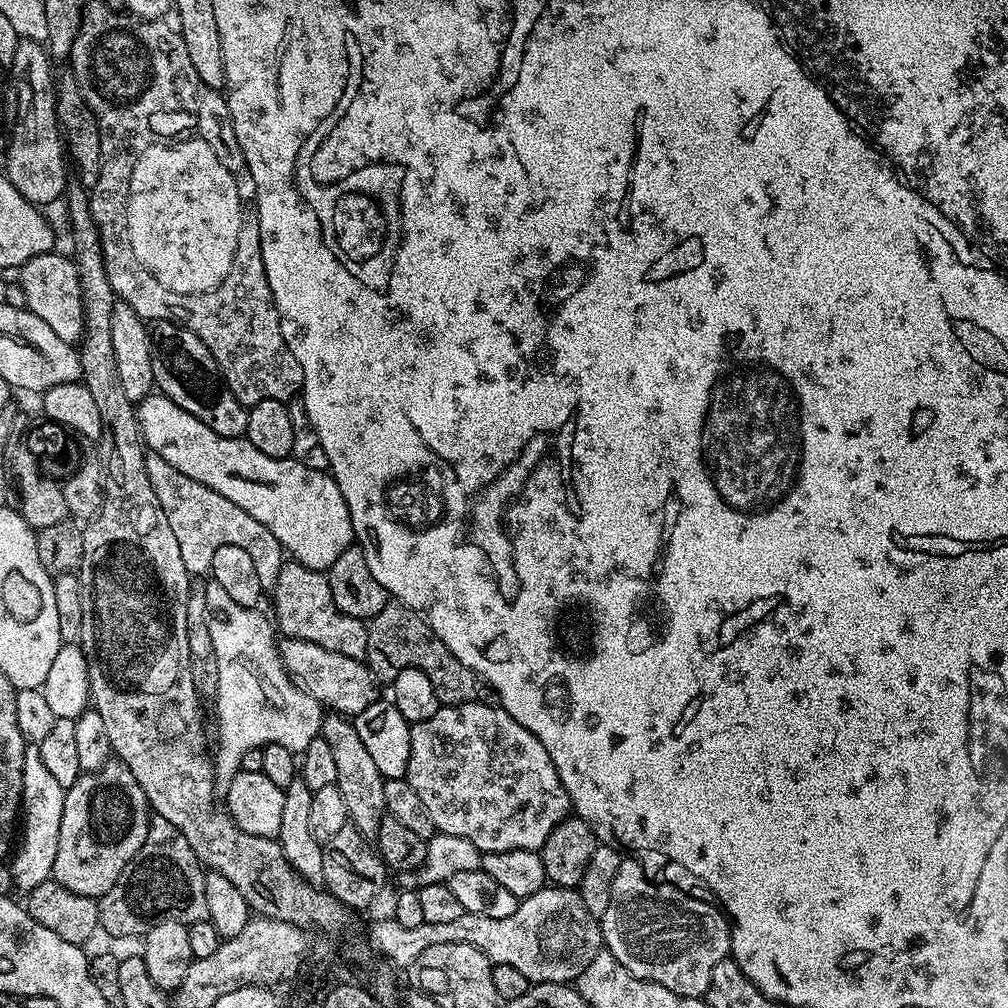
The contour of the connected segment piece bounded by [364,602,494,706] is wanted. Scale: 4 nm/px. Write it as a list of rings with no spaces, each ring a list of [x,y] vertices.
[[[389,602],[385,608],[378,610],[378,614],[373,620],[367,621],[367,626],[364,660],[377,681],[391,682],[394,678],[398,678],[398,674],[402,674],[402,670],[417,668],[422,670],[422,674],[426,674],[426,678],[430,678],[430,682],[434,686],[434,694],[438,694],[438,702],[442,706],[449,704],[483,704],[493,699],[492,689],[476,673],[471,672],[466,666],[462,666],[462,662],[458,662],[458,658],[454,658],[454,654],[450,654],[450,650],[436,637],[434,630],[430,630],[430,626],[419,612],[410,610],[405,604]]]

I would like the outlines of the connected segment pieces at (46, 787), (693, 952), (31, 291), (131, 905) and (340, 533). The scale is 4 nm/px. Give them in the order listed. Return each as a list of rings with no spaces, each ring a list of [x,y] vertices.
[[[28,746],[24,749],[22,766],[22,828],[24,824],[24,841],[15,849],[10,860],[12,882],[21,893],[27,894],[43,880],[49,879],[54,866],[54,854],[58,854],[58,830],[62,826],[62,806],[65,788],[46,771],[46,765],[40,757],[39,747]]]
[[[621,859],[618,874],[614,877],[614,887],[610,890],[610,906],[606,906],[606,914],[598,918],[600,932],[604,935],[604,948],[640,980],[666,986],[666,990],[679,996],[703,997],[710,986],[710,974],[714,974],[714,966],[729,959],[732,951],[730,921],[715,903],[712,904],[696,896],[687,896],[672,884],[655,884],[648,880],[638,861]]]
[[[53,250],[46,254],[38,254],[30,258],[18,269],[18,283],[25,290],[28,311],[32,312],[58,338],[67,344],[75,345],[84,335],[84,303],[80,297],[80,279],[76,269],[75,259],[59,256],[59,251]]]
[[[153,815],[142,850],[138,850],[138,854],[134,854],[134,858],[124,867],[118,882],[114,882],[114,886],[110,886],[108,893],[99,897],[100,928],[108,931],[112,936],[142,938],[160,920],[177,920],[186,925],[207,920],[205,875],[205,869],[199,858],[194,854],[194,850],[190,850],[190,842],[186,842],[186,838],[182,838],[182,830],[178,830],[178,826],[170,826],[170,822],[166,822],[166,818]]]
[[[163,394],[139,401],[136,418],[140,422],[140,435],[151,451],[166,458],[174,470],[182,470],[186,478],[210,486],[210,490],[246,510],[250,518],[262,522],[295,563],[326,570],[342,550],[353,547],[350,510],[346,498],[342,498],[342,490],[338,490],[335,478],[328,472],[310,470],[291,458],[270,458],[246,438],[220,436],[206,422],[198,422],[194,414],[186,414],[186,410]]]

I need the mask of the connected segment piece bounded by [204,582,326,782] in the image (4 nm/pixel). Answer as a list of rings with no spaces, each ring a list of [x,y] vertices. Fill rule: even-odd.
[[[215,582],[204,588],[204,596],[212,611],[208,620],[212,652],[220,652],[214,697],[216,716],[220,719],[220,749],[214,752],[214,771],[217,781],[227,782],[236,775],[240,756],[246,750],[277,744],[286,746],[293,754],[304,753],[306,746],[321,735],[326,712],[313,696],[292,683],[280,661],[278,636],[269,617],[267,620],[256,608],[238,606]]]

